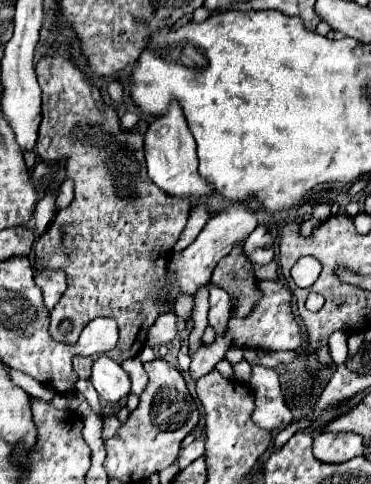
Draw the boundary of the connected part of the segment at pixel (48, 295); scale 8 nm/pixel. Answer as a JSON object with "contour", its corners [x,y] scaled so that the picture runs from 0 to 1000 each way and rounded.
{"contour":[[[159,560],[159,564],[100,564],[94,568],[94,585],[100,593],[116,601],[116,622],[121,622],[121,634],[127,638],[143,638],[164,610],[175,605],[175,568]]]}

